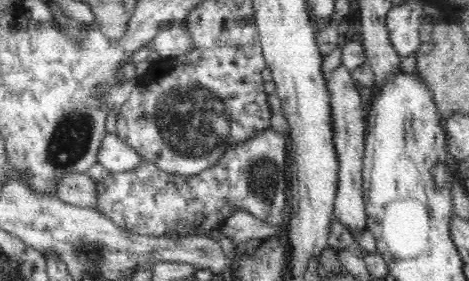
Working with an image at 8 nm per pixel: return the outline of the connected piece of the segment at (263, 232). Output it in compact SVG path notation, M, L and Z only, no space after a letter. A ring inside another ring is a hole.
M248 211L233 212L220 228L220 232L230 238L234 242L234 246L240 246L248 240L262 240L265 241L270 237L282 234L284 230L280 225L270 225L258 217L250 214Z

